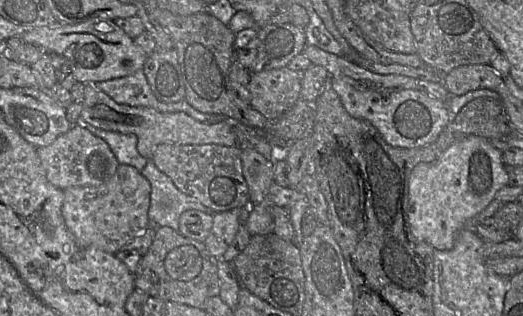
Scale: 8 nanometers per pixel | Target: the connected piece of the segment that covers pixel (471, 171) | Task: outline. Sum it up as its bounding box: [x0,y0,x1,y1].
[405,136,507,250]

